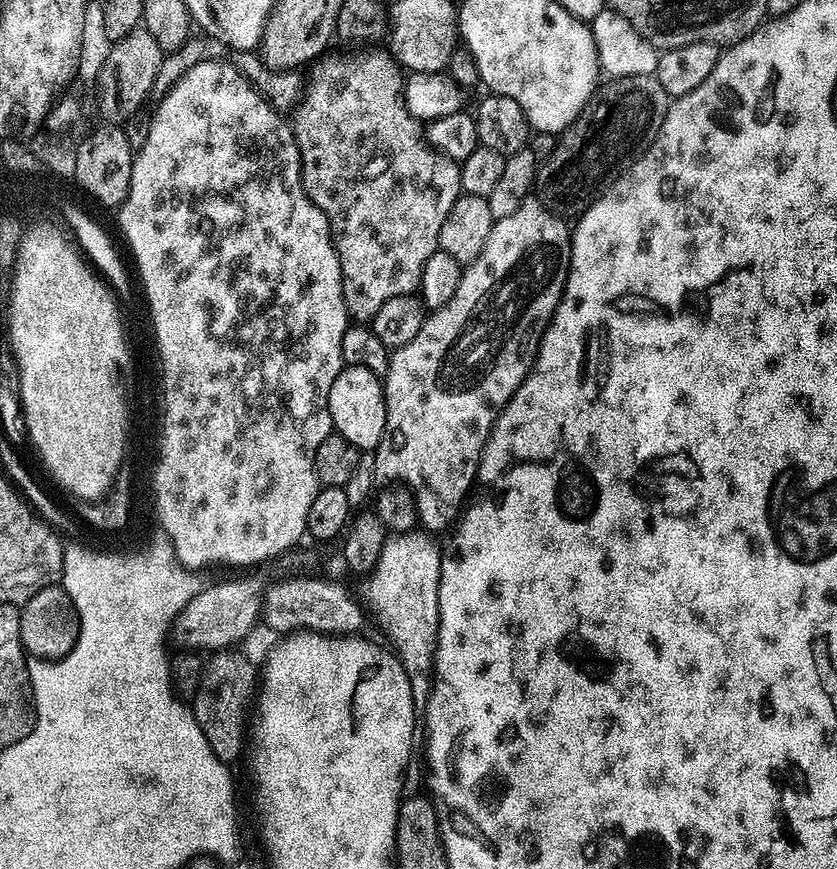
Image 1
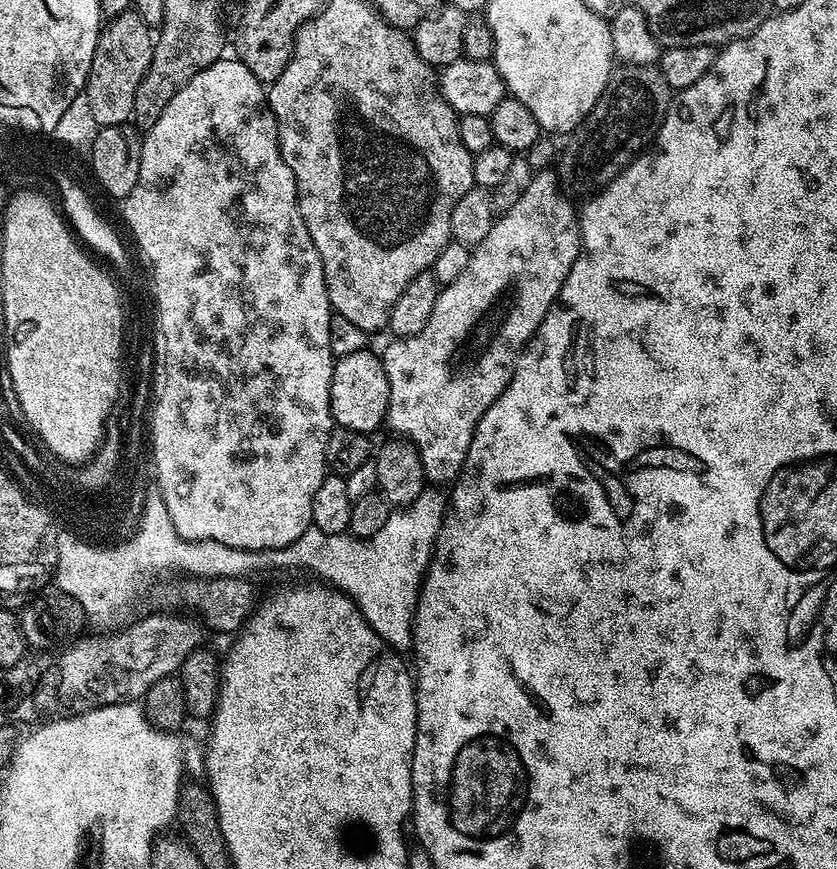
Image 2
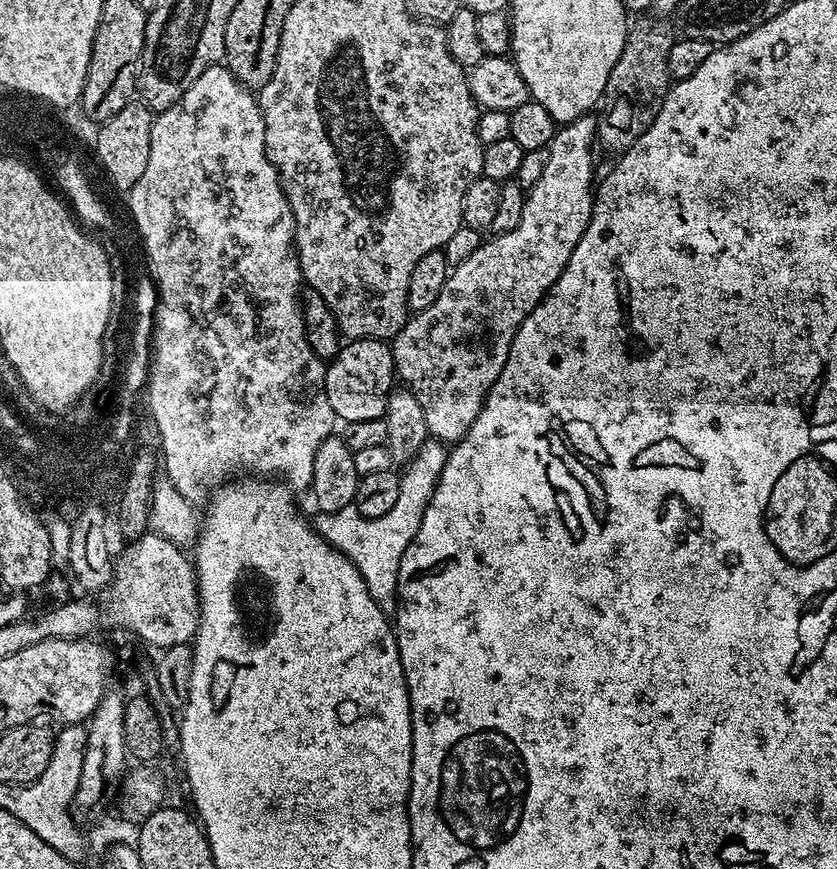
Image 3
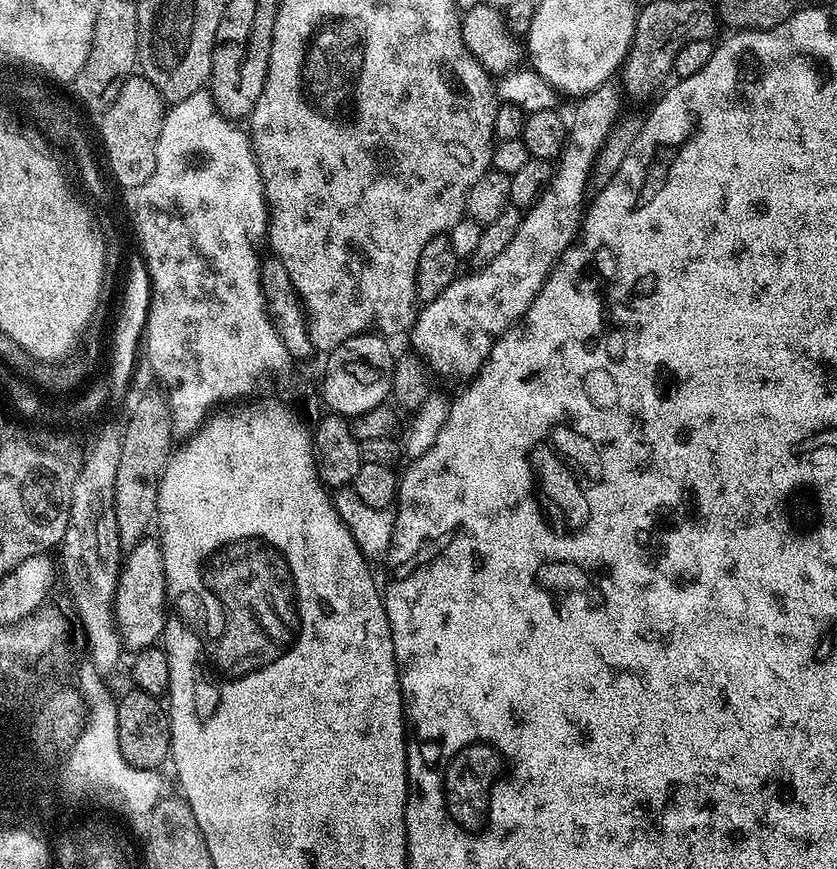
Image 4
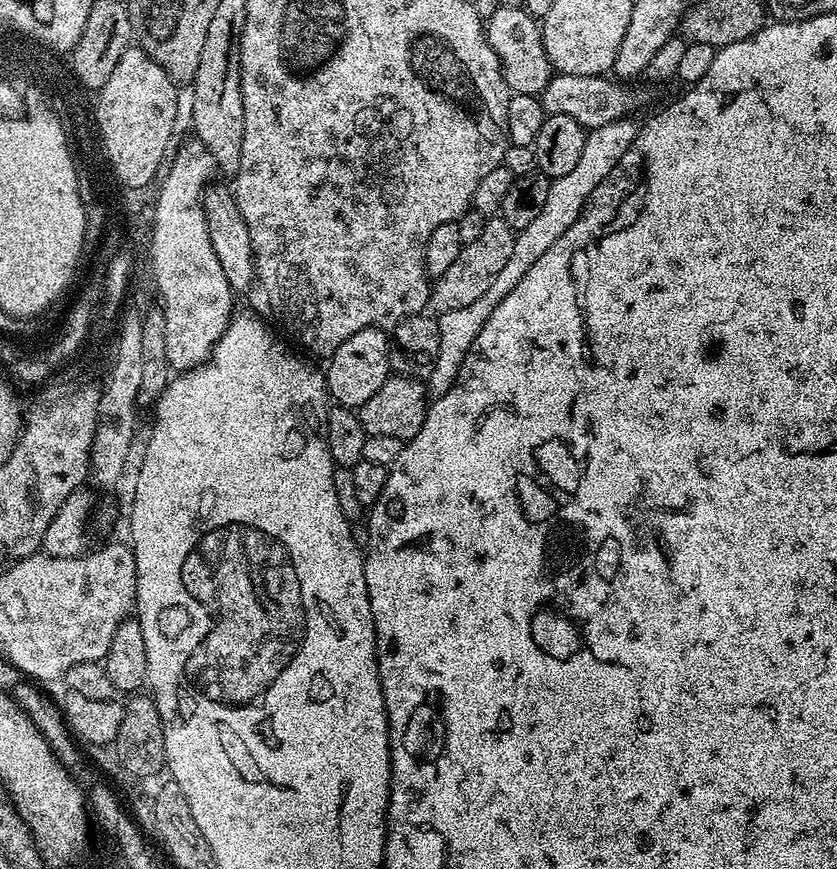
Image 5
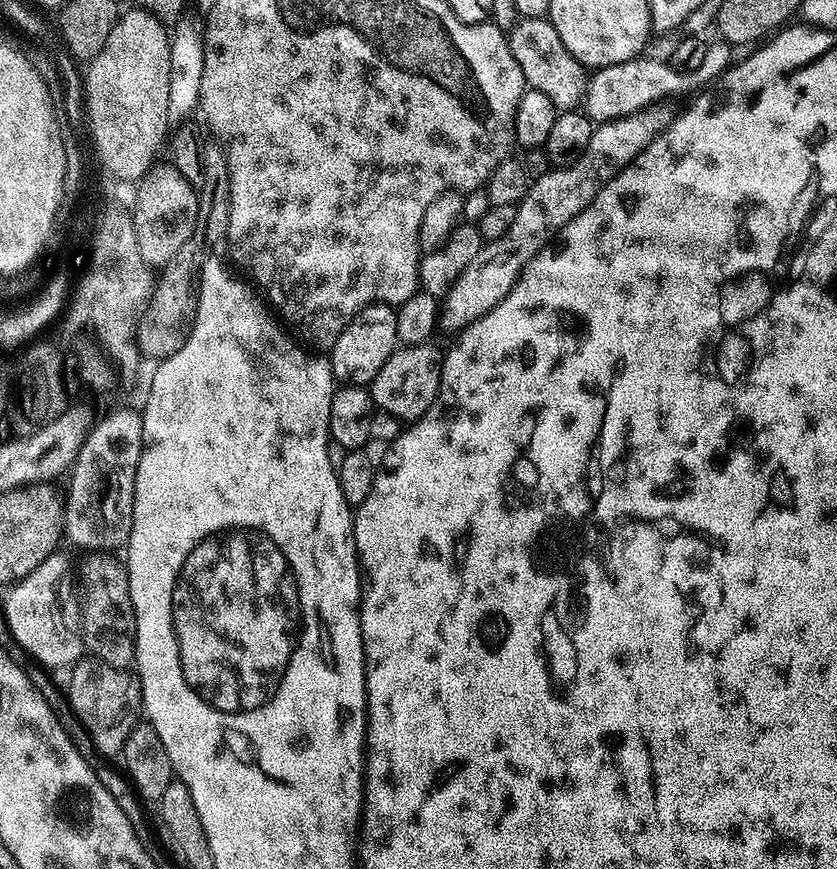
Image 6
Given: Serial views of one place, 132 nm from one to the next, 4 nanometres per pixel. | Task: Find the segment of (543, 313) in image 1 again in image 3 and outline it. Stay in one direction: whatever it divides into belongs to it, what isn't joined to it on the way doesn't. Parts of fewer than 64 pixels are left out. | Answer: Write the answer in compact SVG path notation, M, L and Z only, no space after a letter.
M595 115L579 116L574 122L569 124L561 124L556 129L554 138L548 144L549 158L546 167L543 169L542 176L537 184L527 189L524 205L522 206L522 218L518 218L518 226L514 226L514 230L509 232L501 232L493 235L493 240L485 239L478 246L478 250L474 250L474 254L470 254L470 258L466 258L466 262L455 265L449 271L446 286L442 286L442 294L438 294L438 298L434 298L434 306L430 306L426 310L409 315L407 322L402 326L402 330L391 341L392 361L396 363L396 376L399 377L406 385L409 392L414 394L414 398L418 398L418 402L422 405L422 414L426 414L426 426L428 427L429 437L435 438L441 442L455 442L461 440L470 430L470 426L474 422L474 418L478 418L478 414L484 405L484 399L488 397L488 392L494 386L494 382L498 378L498 374L502 374L502 366L506 366L506 358L510 354L510 346L514 342L514 334L518 334L518 330L522 326L522 322L534 310L534 306L540 304L540 299L548 293L554 286L554 282L558 282L558 278L562 274L562 270L566 270L566 262L570 262L570 254L574 254L574 246L578 246L578 242L582 238L582 234L586 230L586 226L590 222L590 214L592 213L592 201L594 199L594 180L592 184L592 147L597 147L596 138L596 121Z

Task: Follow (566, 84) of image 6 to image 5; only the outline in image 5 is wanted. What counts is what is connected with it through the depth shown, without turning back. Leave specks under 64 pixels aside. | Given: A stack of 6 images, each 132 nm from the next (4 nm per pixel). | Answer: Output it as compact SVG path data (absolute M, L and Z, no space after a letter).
M500 6L486 20L486 31L494 54L498 54L498 62L502 66L502 74L506 78L509 93L539 96L544 92L552 80L554 69L546 54L541 21L531 16L525 7Z

